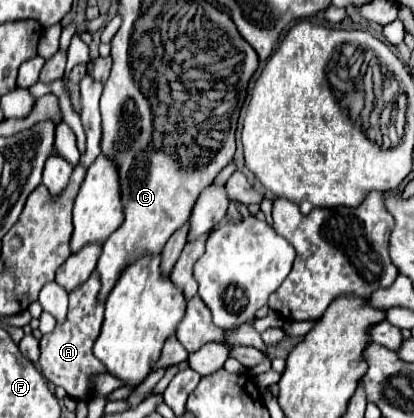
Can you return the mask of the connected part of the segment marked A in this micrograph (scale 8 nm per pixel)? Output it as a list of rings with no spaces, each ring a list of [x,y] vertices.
[[[94,271],[86,283],[76,287],[70,293],[70,305],[66,313],[66,321],[58,323],[50,335],[44,335],[40,341],[40,371],[54,385],[66,389],[66,393],[76,401],[86,401],[90,395],[90,381],[96,375],[106,373],[106,367],[94,357],[92,345],[100,335],[102,319],[104,319],[104,303],[98,301],[100,293],[100,275]]]

